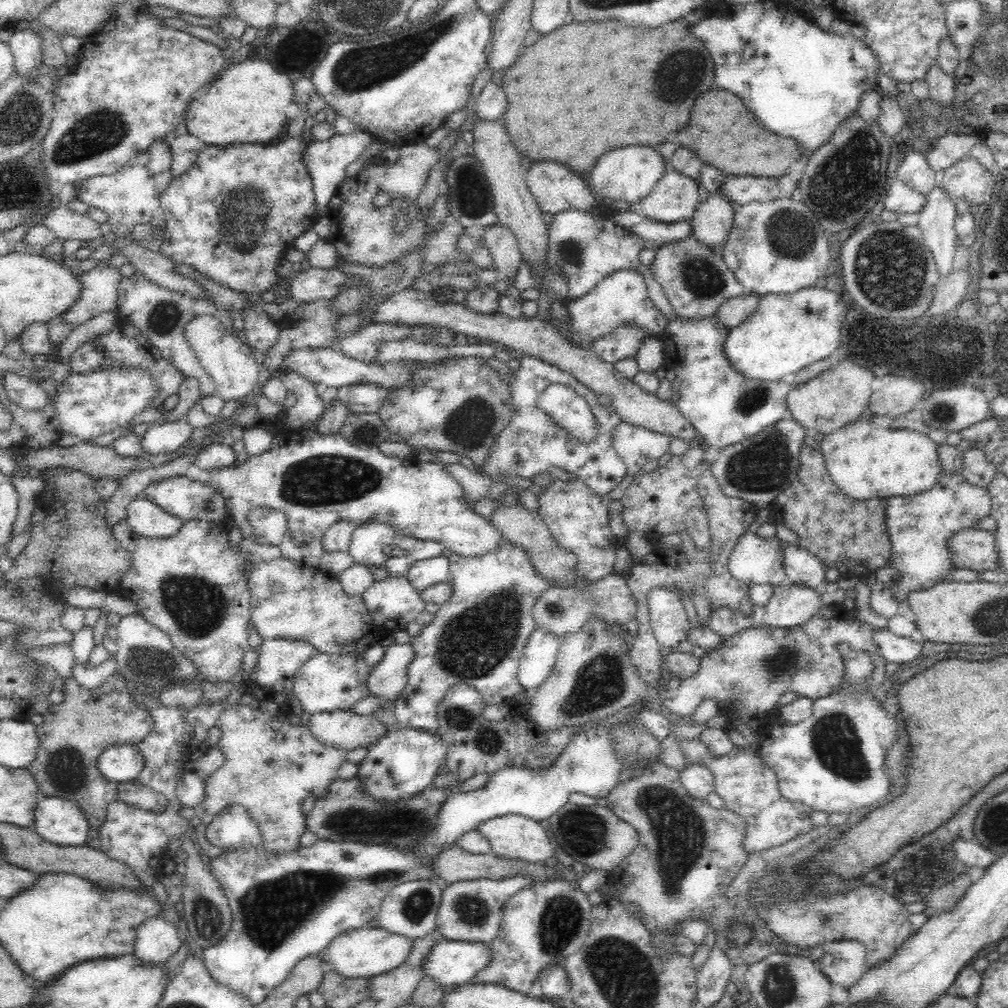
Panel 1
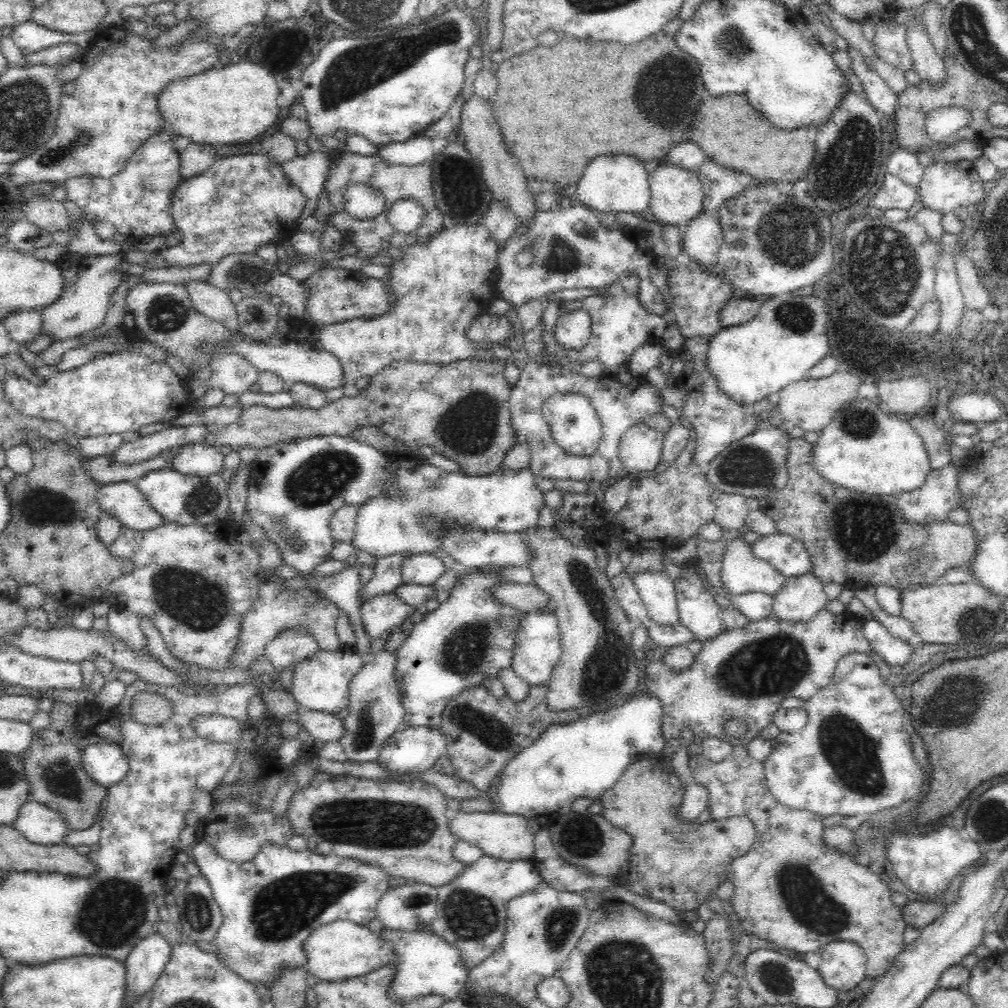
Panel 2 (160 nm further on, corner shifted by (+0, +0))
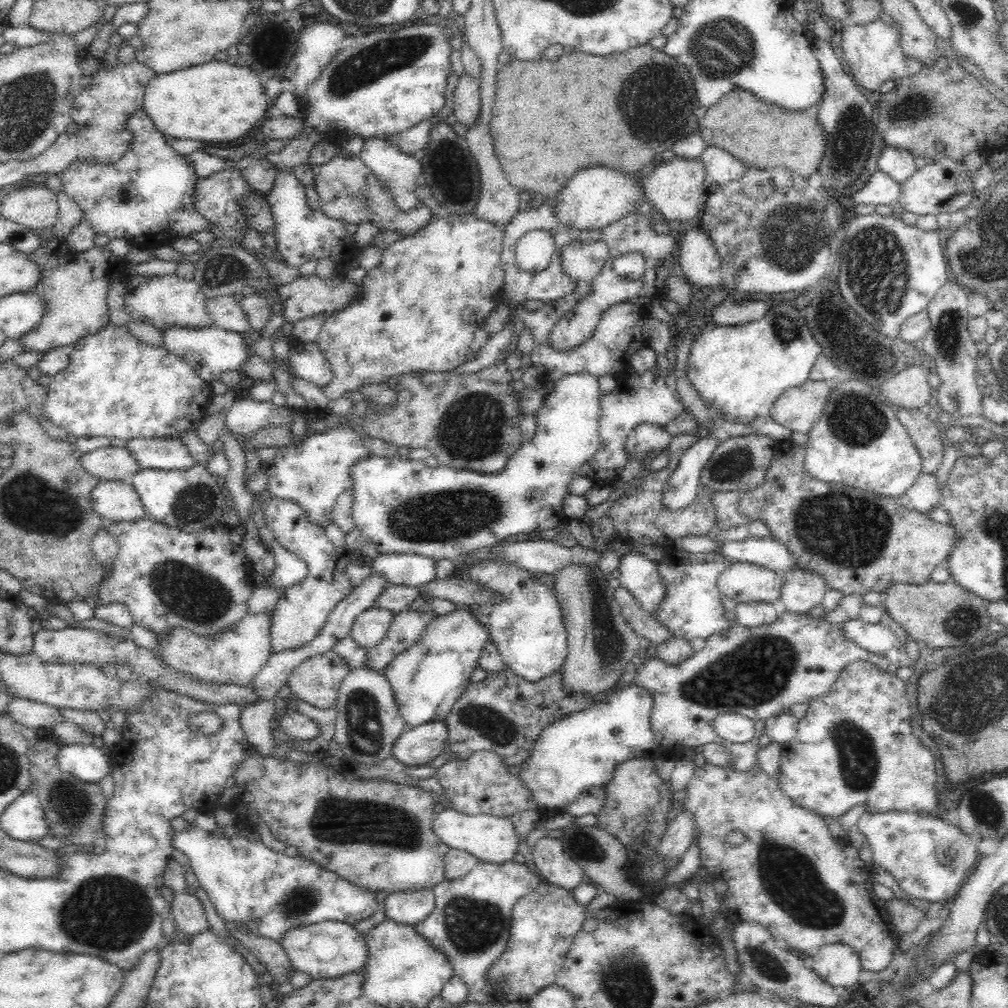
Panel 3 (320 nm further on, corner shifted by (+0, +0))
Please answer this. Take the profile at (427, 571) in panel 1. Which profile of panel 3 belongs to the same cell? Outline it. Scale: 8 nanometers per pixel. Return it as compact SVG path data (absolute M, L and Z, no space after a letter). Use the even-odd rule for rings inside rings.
M380 553L368 562L373 572L382 574L388 582L395 585L421 586L435 580L435 567L437 562L430 558L411 553Z

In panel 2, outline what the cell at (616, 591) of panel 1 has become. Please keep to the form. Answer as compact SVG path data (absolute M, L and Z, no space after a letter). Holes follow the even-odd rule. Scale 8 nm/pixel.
M532 582L530 584L500 583L494 584L489 594L499 603L512 606L520 612L544 611L552 601L546 592L543 592Z

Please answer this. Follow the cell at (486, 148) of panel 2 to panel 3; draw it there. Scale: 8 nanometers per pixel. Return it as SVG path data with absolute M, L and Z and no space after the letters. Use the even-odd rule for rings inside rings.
M466 72L458 78L453 91L453 114L459 123L472 127L480 113L479 82Z

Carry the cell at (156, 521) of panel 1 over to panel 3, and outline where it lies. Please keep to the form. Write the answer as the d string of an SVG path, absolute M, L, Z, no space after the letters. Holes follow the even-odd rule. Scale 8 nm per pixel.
M100 482L90 492L94 512L109 521L140 520L146 516L134 487L122 482Z

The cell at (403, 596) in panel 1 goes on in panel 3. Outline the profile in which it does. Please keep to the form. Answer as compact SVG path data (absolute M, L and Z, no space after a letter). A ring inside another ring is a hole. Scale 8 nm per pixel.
M367 609L356 617L349 636L358 643L358 646L372 648L386 636L390 618L394 615L388 610Z

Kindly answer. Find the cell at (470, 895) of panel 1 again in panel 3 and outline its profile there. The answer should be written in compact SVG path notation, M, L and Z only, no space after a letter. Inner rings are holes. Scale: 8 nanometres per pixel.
M478 861L466 876L433 886L435 907L422 922L413 925L434 949L444 953L452 970L468 988L462 1004L506 1006L507 1000L497 994L489 980L489 968L501 957L509 941L513 908L520 898L536 890L543 879L533 874L526 864L506 861L502 864Z

